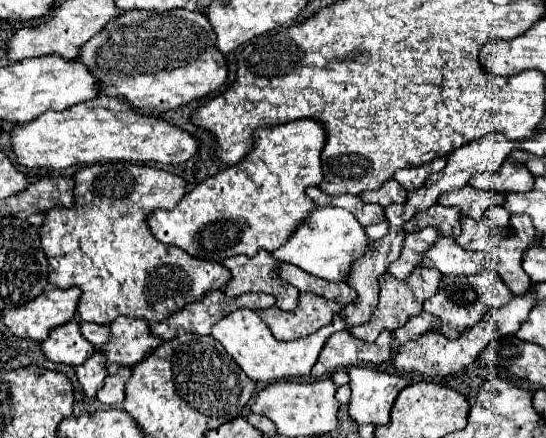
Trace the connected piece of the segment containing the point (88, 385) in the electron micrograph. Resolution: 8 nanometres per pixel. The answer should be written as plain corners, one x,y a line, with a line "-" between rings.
95,352
87,362
75,366
75,374
77,374
79,384
83,386
85,396
93,398
97,394
97,390
103,386
103,380
107,376
105,356
101,352

